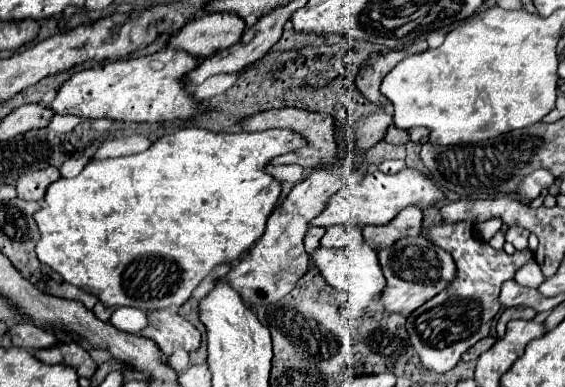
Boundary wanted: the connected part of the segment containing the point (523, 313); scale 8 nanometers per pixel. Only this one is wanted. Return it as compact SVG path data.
M509 307L509 309L505 309L503 315L497 321L497 335L499 335L499 339L505 335L505 327L507 327L509 321L513 321L513 319L533 319L535 315L537 313L533 309L529 309L529 307Z

